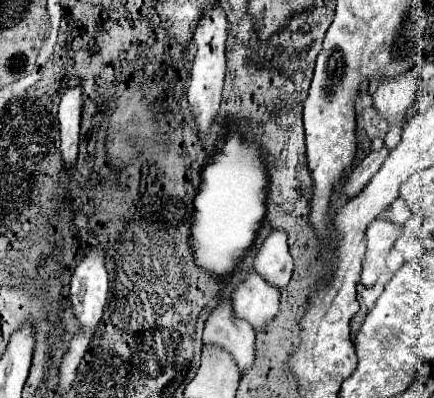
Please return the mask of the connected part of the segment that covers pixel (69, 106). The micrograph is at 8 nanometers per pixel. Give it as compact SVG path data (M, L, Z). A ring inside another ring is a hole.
M75 86L69 88L59 104L59 126L61 126L61 156L65 164L73 164L77 158L77 144L79 144L79 124L81 124L81 110L83 110L83 88Z

